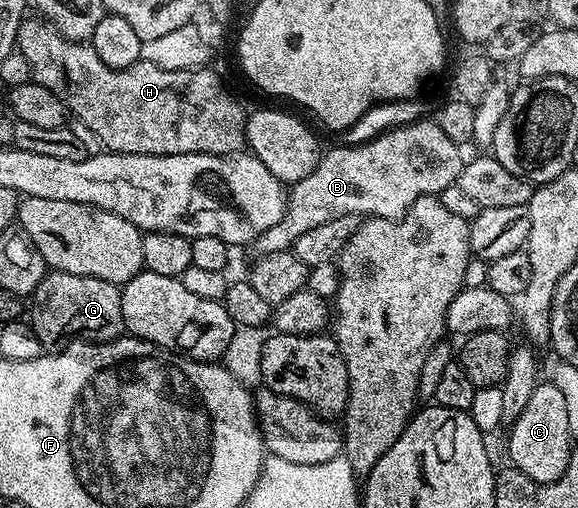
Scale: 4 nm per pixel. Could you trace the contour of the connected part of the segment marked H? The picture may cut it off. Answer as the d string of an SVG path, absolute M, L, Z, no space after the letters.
M41 17L23 18L20 29L18 30L18 41L16 49L28 61L30 66L31 80L40 85L44 85L44 89L52 89L52 93L56 93L56 97L60 97L60 101L64 101L67 112L71 116L74 115L103 143L105 150L110 153L120 155L187 155L188 153L200 153L201 155L233 155L241 152L246 147L246 117L247 112L242 111L242 107L226 92L226 87L222 84L222 79L216 72L211 69L195 69L193 71L173 71L172 69L160 69L151 63L139 62L136 65L128 65L128 69L108 69L108 65L104 65L104 61L100 61L100 57L96 57L96 49L92 49L89 42L83 41L77 43L71 39L65 39L62 34L57 31L52 24L47 23Z

